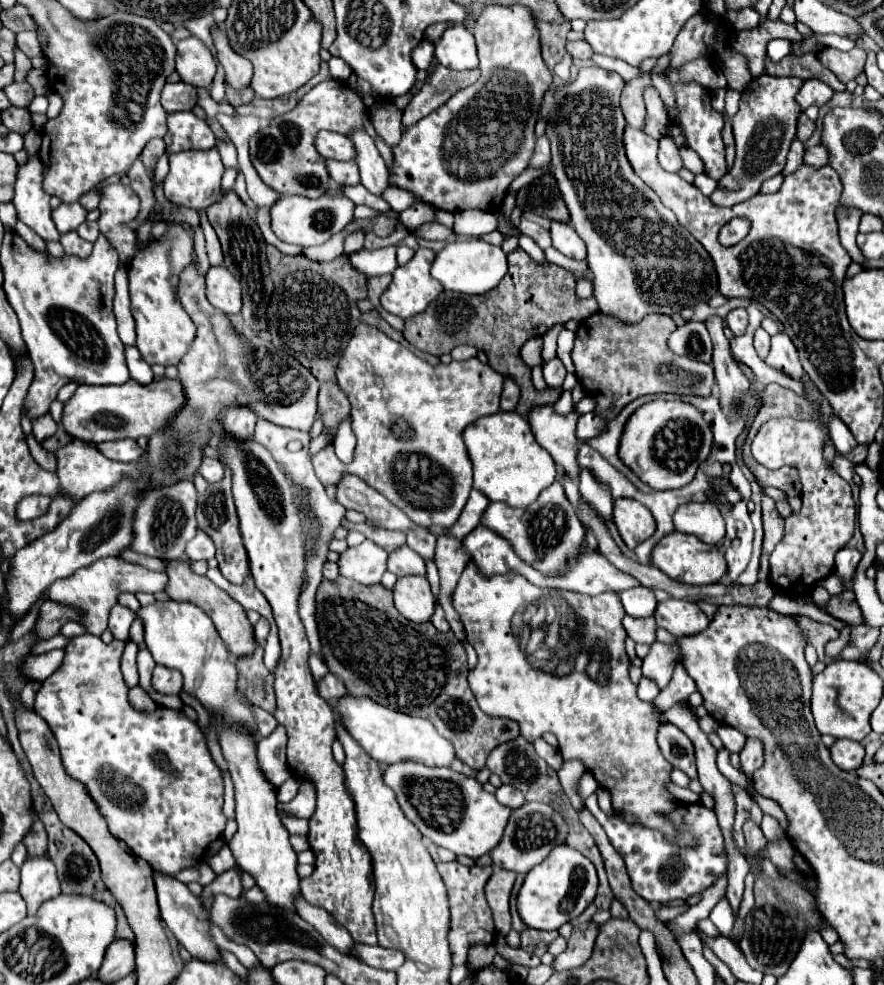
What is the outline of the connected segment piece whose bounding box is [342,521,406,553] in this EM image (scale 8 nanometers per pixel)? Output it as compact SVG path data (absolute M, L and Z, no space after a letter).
M342 521L342 523L346 527L350 527L350 529L356 529L356 531L364 533L368 539L372 539L374 543L384 547L388 553L396 551L398 547L402 547L406 543L406 533L404 531L388 531L388 529L380 529L380 527L368 525L368 523L362 523L362 525L350 525L346 521Z

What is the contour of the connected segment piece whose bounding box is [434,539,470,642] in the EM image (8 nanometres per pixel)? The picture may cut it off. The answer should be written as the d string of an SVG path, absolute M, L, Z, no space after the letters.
M437 540L434 563L438 567L440 582L438 601L445 612L452 632L461 642L467 642L467 637L460 616L454 609L452 595L458 579L460 579L460 575L462 575L462 571L469 561L470 556L462 549L461 540Z

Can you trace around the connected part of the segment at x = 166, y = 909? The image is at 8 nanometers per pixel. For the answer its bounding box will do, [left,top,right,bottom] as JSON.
[154,869,218,961]

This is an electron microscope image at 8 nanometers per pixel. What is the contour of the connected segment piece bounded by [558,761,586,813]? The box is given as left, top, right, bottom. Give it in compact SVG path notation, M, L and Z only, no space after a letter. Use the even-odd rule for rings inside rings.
M576 761L564 763L562 769L558 771L560 783L562 783L562 787L564 787L564 791L566 791L568 799L570 799L570 803L572 803L572 807L574 807L578 813L580 813L582 807L586 807L586 805L584 805L584 799L582 799L580 793L578 793L578 781L580 781L582 775L584 775L584 767L582 767L580 763L576 763Z

